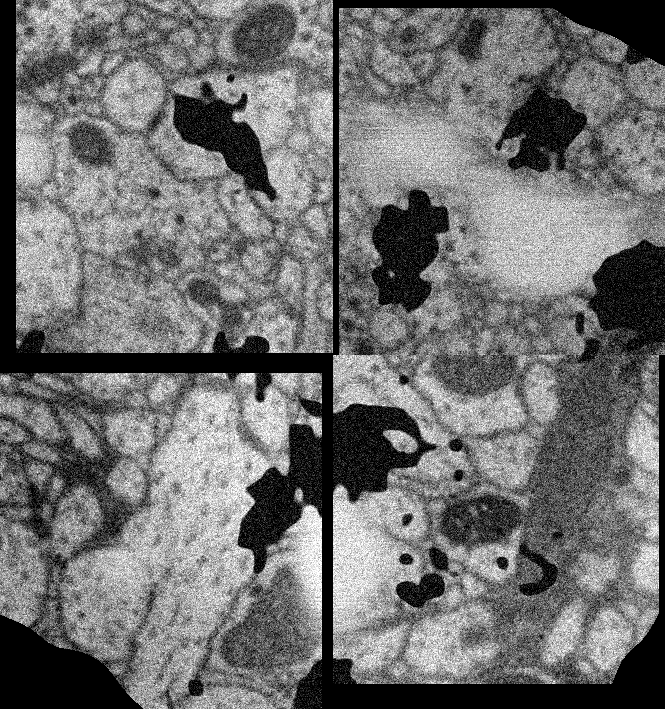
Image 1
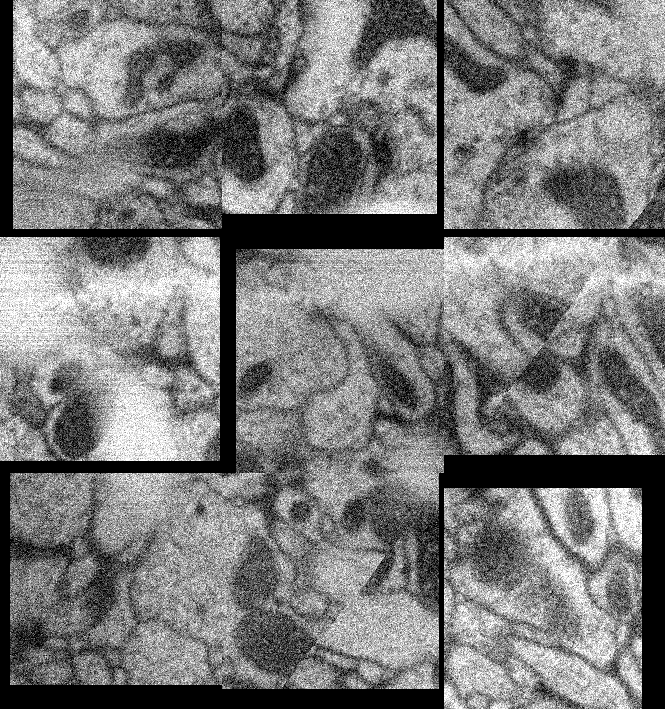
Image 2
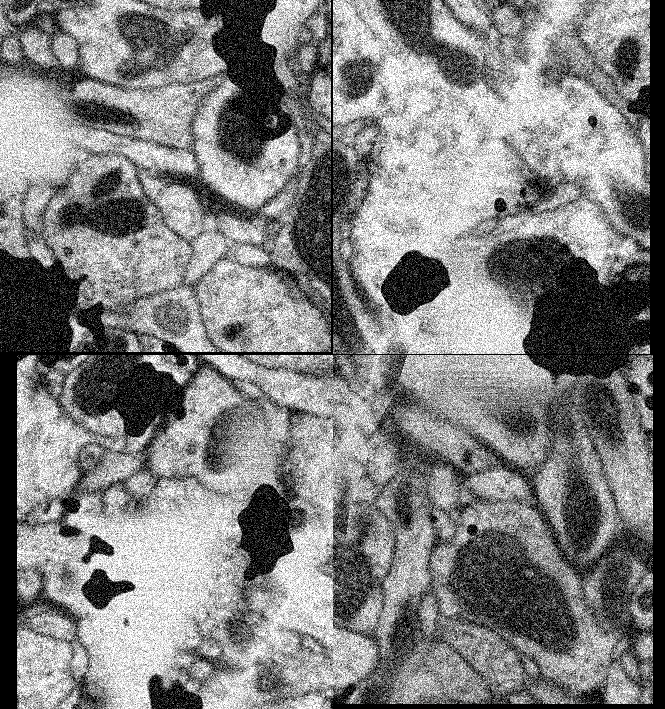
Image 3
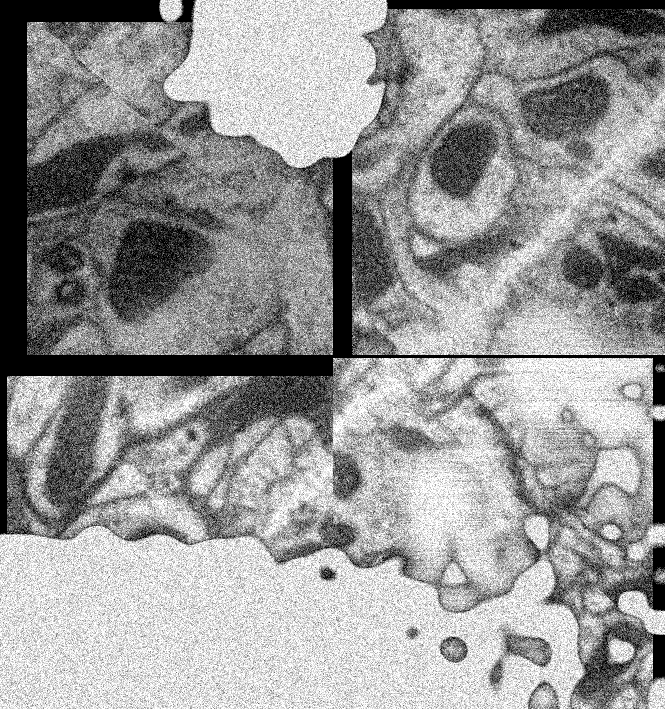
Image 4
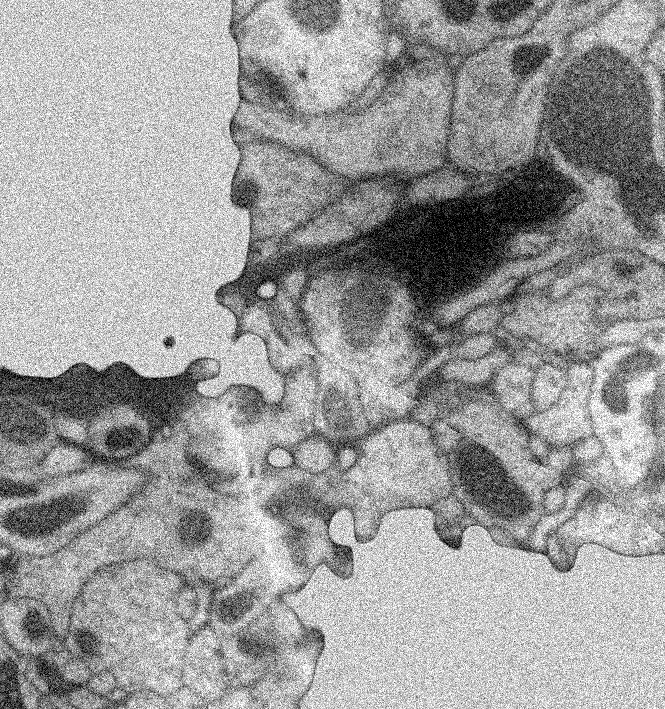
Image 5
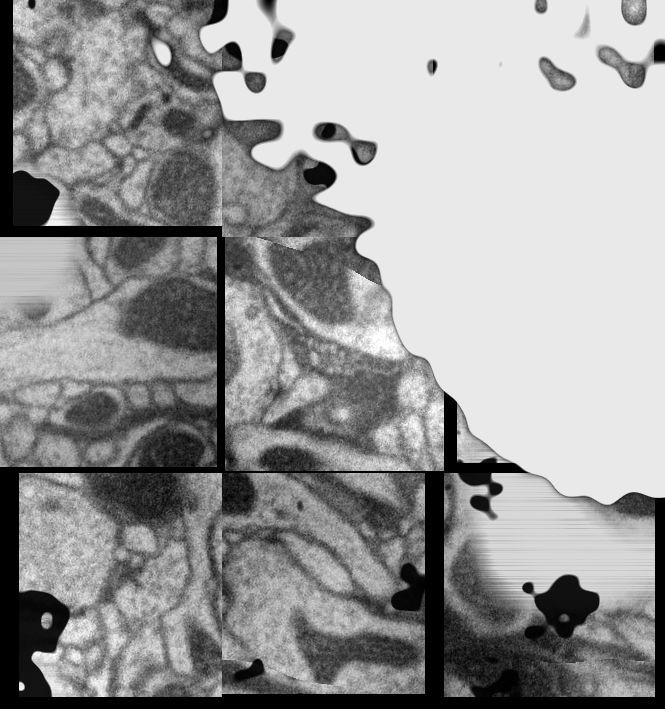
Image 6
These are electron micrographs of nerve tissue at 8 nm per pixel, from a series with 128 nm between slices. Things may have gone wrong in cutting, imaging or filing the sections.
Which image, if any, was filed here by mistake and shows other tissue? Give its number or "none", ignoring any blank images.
1

